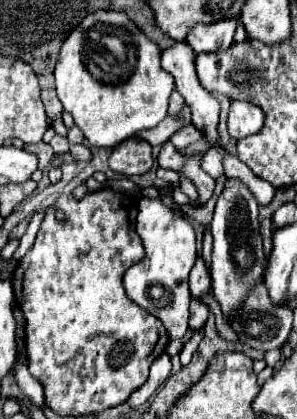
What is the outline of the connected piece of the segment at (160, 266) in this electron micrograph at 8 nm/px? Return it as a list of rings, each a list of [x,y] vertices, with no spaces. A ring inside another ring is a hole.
[[[142,198],[138,202],[138,218],[136,218],[136,232],[144,242],[146,256],[130,266],[130,270],[124,274],[124,288],[130,300],[134,300],[138,306],[148,310],[152,316],[156,316],[168,330],[168,336],[172,340],[182,338],[188,330],[188,304],[190,304],[190,288],[188,288],[188,274],[192,270],[192,264],[198,256],[196,252],[196,234],[192,224],[176,214],[172,208],[160,204],[152,198]],[[160,286],[160,296],[152,296],[152,288]]]

